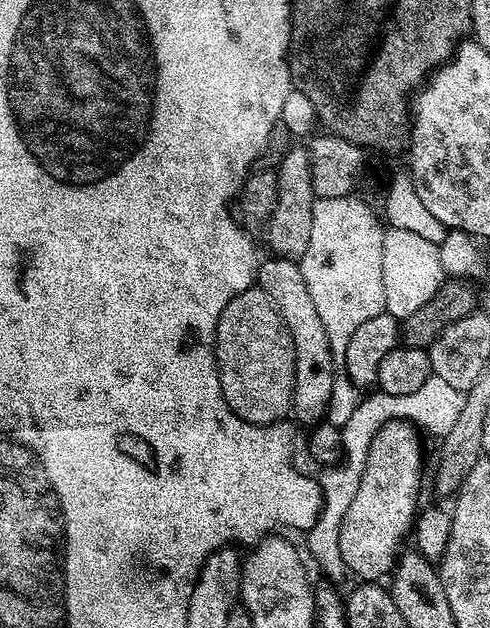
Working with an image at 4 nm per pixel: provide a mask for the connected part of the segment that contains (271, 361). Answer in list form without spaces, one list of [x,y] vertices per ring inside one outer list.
[[[246,289],[222,309],[215,333],[215,359],[222,395],[239,419],[269,426],[290,413],[294,405],[296,350],[288,326],[263,289]]]

